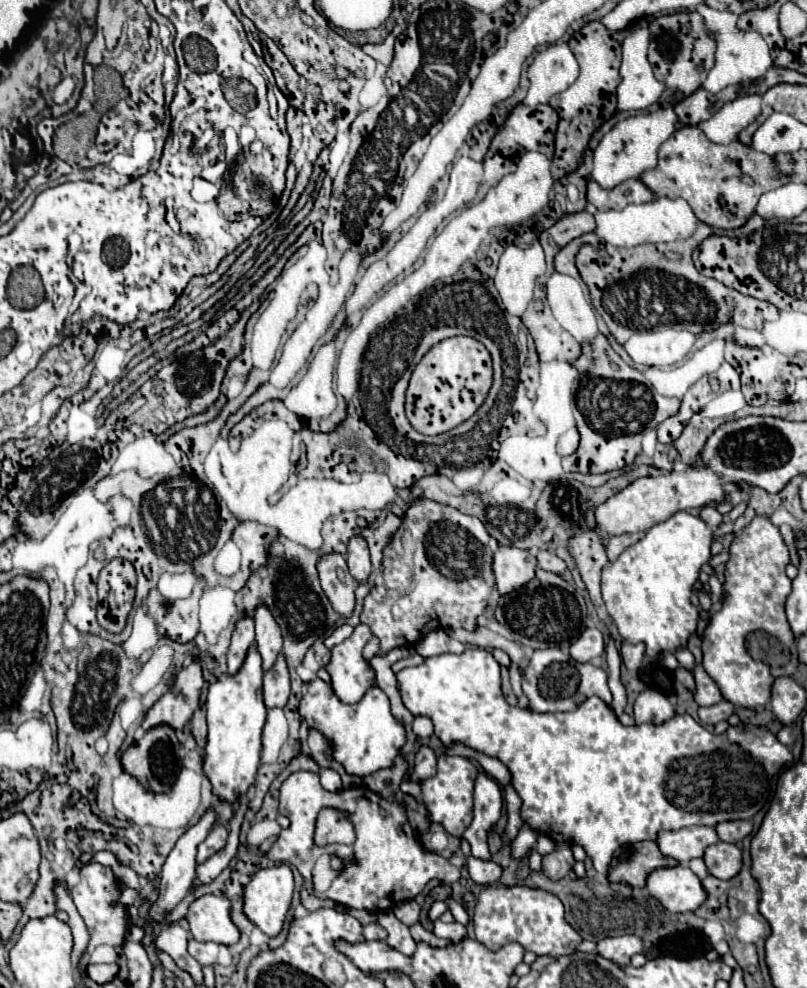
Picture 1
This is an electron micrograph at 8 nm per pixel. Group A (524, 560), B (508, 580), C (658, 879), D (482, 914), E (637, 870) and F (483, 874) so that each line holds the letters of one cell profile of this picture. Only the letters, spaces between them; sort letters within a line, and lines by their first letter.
A B
C
D
E
F

